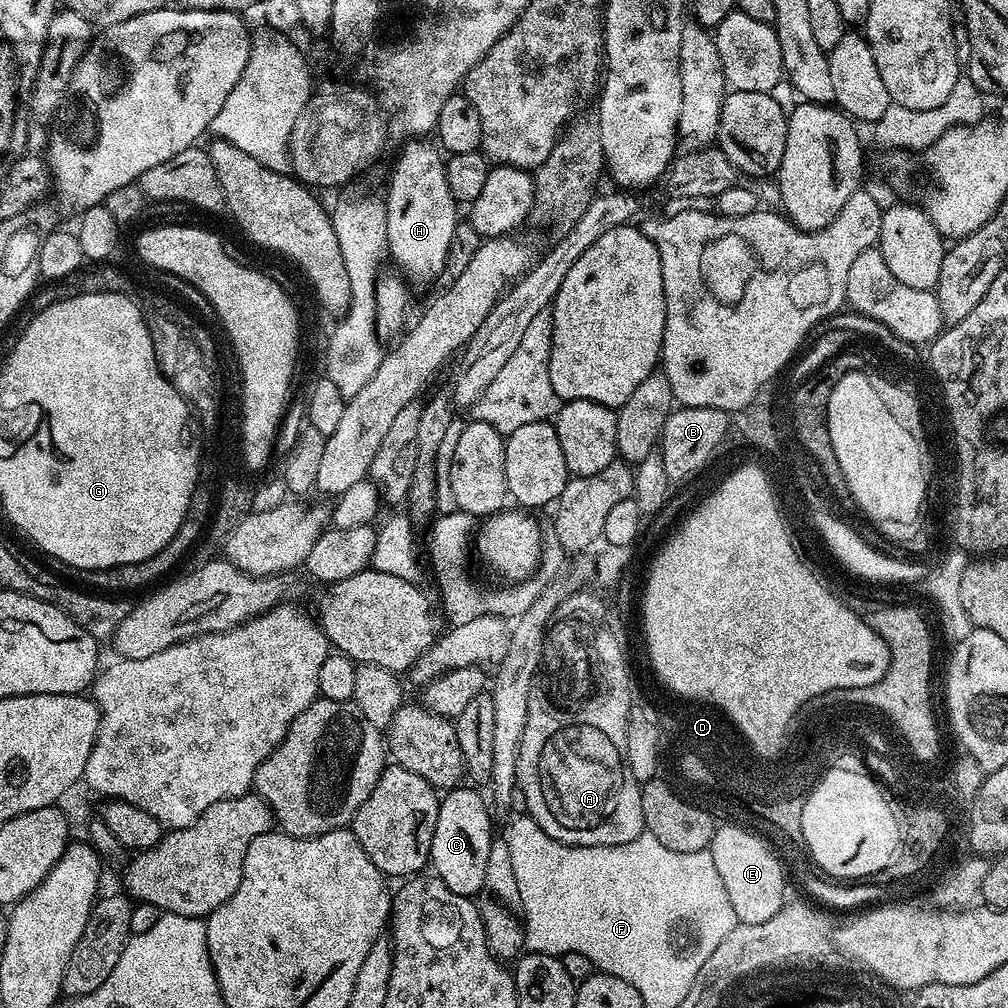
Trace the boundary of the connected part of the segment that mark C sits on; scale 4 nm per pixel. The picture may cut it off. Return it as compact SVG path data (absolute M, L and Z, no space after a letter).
M456 786L443 793L438 810L438 826L434 826L430 868L443 884L454 890L454 894L472 898L483 885L494 833L486 800L484 805L484 800L475 792L475 787L462 787Z

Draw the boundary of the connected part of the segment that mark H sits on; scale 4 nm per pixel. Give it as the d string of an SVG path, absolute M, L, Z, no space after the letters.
M412 138L405 144L408 145L401 150L400 157L392 168L392 177L388 180L388 192L386 191L384 201L386 238L388 239L387 255L401 268L399 271L405 277L421 276L424 280L432 280L435 276L445 275L446 250L450 250L450 237L454 234L454 226L458 223L458 215L456 216L458 205L450 194L450 186L446 186L445 157L441 149L428 138Z

